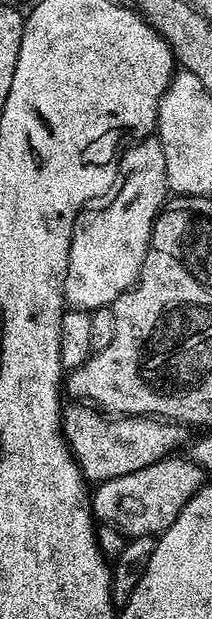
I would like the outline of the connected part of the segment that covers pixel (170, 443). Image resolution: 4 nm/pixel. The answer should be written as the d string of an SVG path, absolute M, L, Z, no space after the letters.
M72 402L69 408L67 405L62 412L62 427L72 457L89 482L122 478L122 474L134 474L134 470L142 470L154 462L171 457L175 453L172 451L180 443L185 443L186 432L185 425L171 420L150 416L113 418L88 402Z

